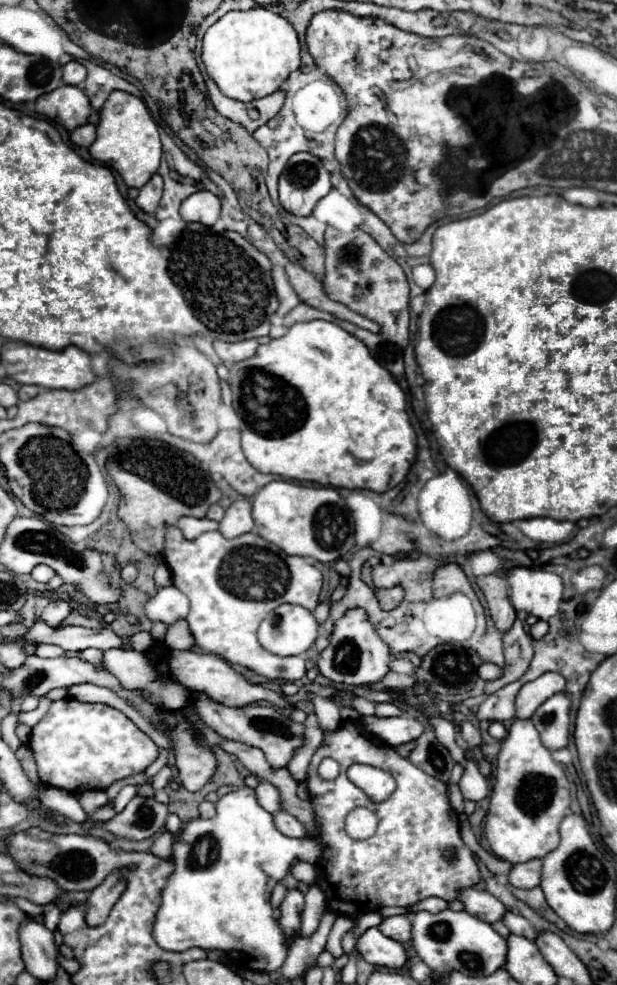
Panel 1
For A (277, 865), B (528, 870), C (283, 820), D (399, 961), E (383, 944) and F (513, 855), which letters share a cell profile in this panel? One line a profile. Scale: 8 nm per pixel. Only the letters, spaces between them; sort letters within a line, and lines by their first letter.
A
B
C
D E
F

